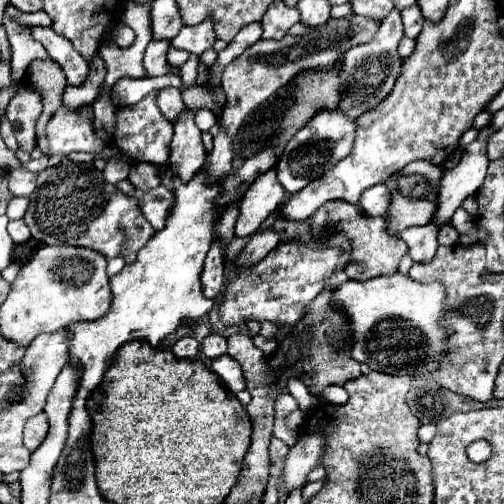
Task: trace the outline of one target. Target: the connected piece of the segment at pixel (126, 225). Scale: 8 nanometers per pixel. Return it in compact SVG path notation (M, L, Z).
M68 159L38 173L38 183L24 219L32 237L46 245L68 243L74 247L88 247L108 259L120 255L126 263L134 263L142 245L156 233L144 219L136 197L120 193L92 163L74 163Z

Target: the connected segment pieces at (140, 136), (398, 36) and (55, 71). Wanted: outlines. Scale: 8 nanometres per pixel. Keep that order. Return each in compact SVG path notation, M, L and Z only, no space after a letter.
M146 97L138 105L118 109L116 117L118 117L118 123L116 123L114 139L118 139L118 147L122 149L122 153L138 161L146 161L146 163L166 163L168 161L174 125L170 125L170 121L162 117L154 97Z
M394 9L382 21L380 31L374 35L374 39L368 45L352 47L342 55L342 63L340 63L342 85L340 85L338 109L352 121L356 121L362 113L380 105L392 91L392 87L400 75L400 69L402 69L402 57L398 55L398 45L400 45L402 37L404 37L404 29L402 29L400 11Z
M36 59L28 67L28 81L30 85L34 85L34 89L38 89L38 93L42 93L42 99L44 99L44 113L38 119L38 145L44 153L48 153L50 147L46 141L46 125L50 117L62 105L62 95L66 89L66 75L62 73L56 61Z

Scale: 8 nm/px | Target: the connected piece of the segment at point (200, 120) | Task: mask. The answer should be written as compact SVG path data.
M200 109L196 112L195 124L202 133L208 132L216 124L216 117L210 110Z

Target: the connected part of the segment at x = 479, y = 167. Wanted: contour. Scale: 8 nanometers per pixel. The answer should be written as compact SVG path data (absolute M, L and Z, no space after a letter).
M492 125L480 129L480 139L476 139L464 149L460 163L454 169L444 171L438 185L438 209L432 217L434 225L448 223L454 211L460 207L460 203L466 197L474 195L484 183L486 169L490 163L486 157L486 141L490 133Z

